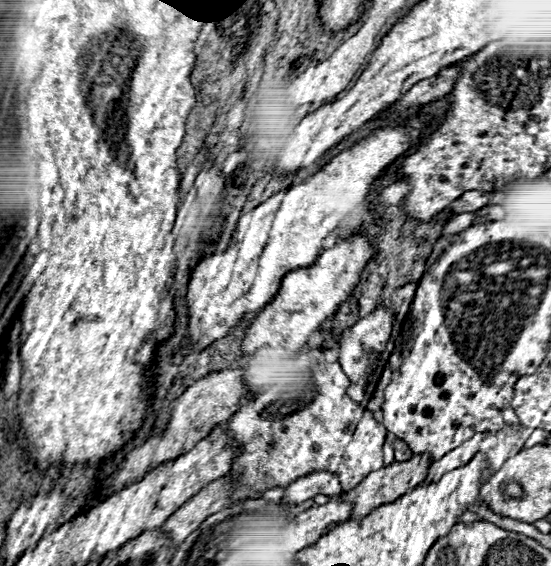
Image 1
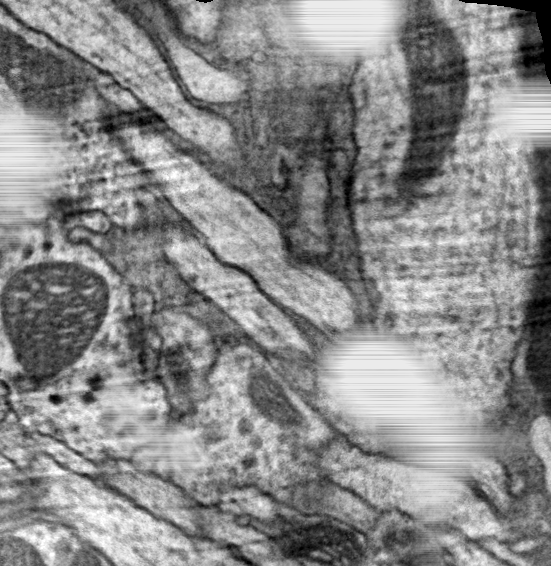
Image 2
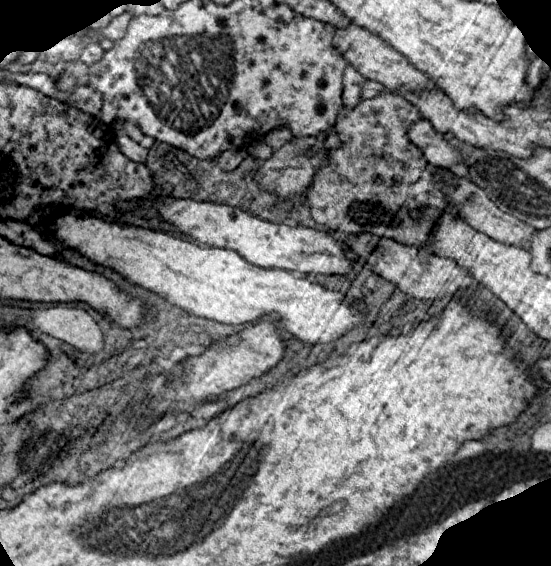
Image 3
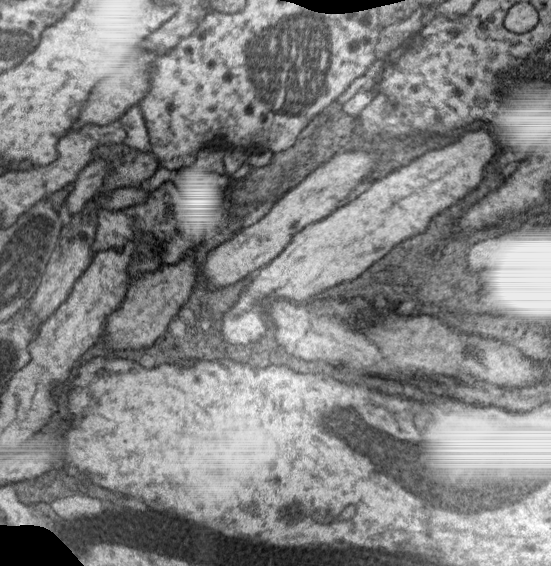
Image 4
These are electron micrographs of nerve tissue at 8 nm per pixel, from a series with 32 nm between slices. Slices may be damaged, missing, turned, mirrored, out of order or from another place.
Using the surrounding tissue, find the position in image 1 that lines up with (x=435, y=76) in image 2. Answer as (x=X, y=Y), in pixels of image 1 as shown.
(x=108, y=81)

